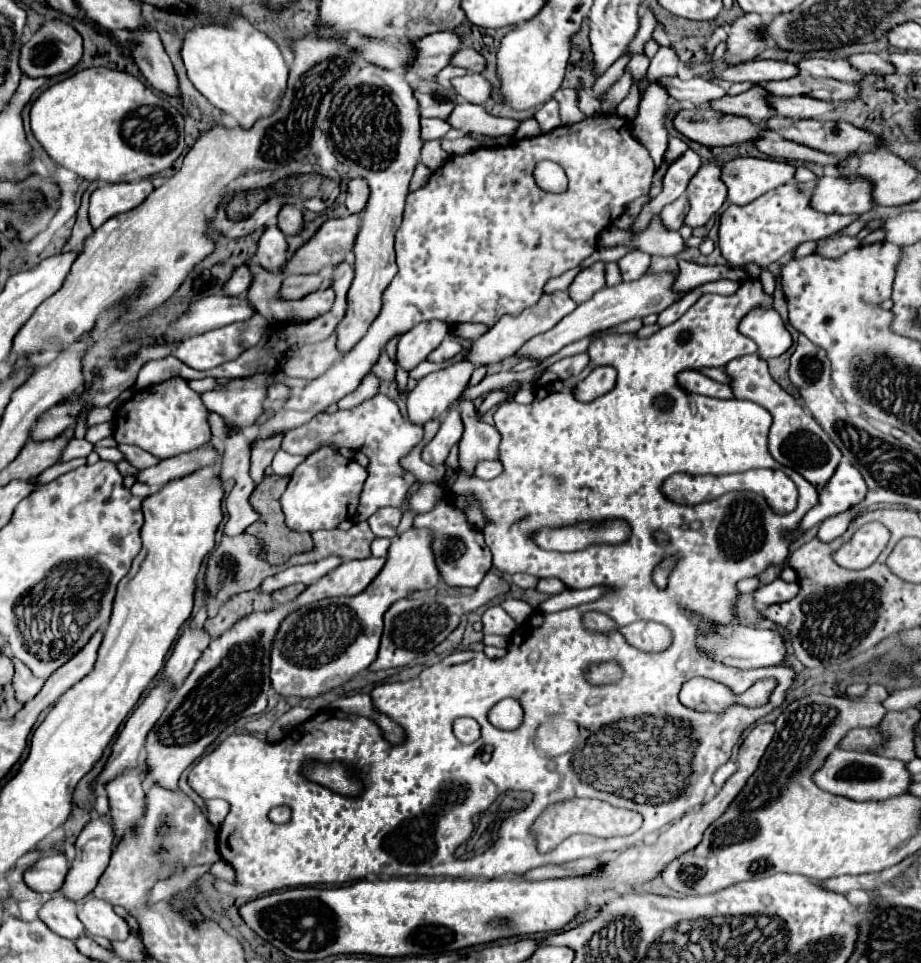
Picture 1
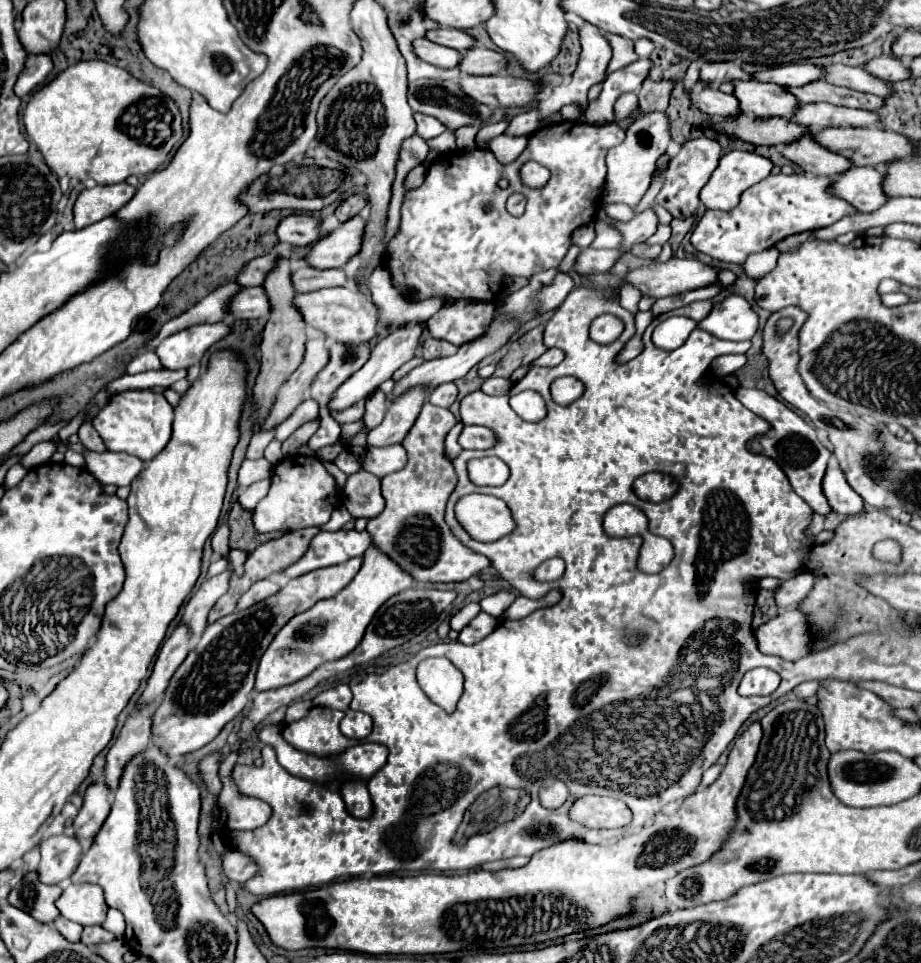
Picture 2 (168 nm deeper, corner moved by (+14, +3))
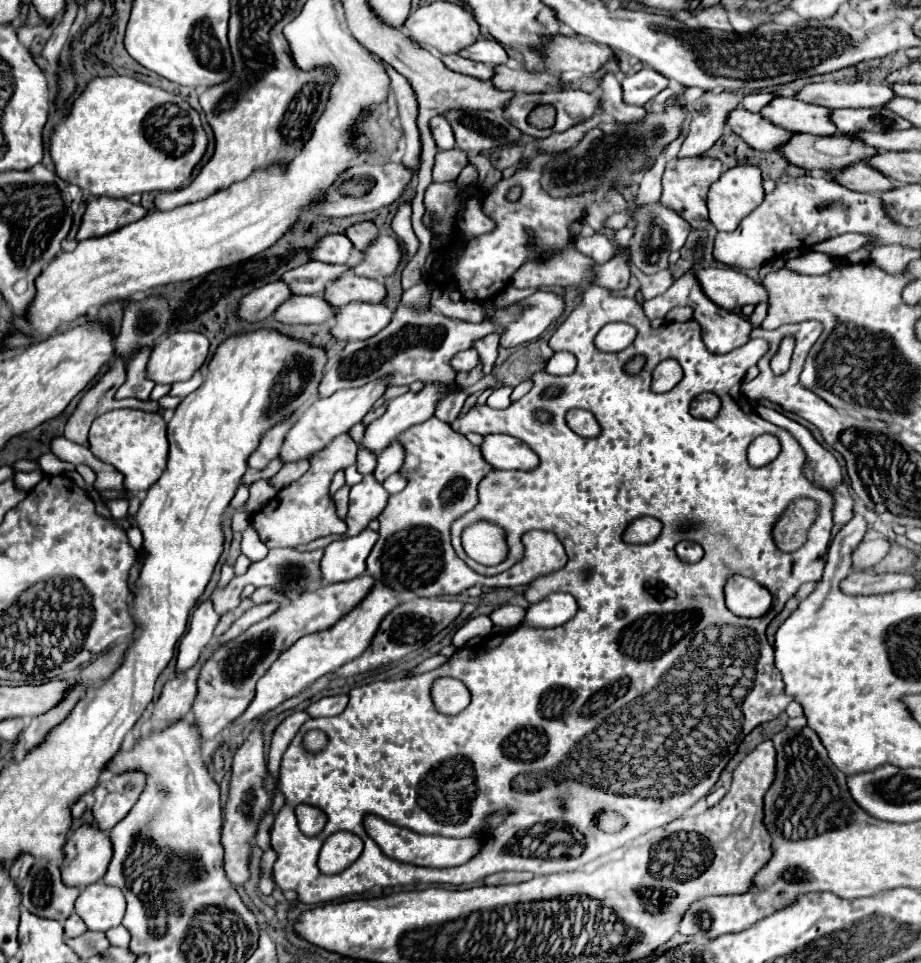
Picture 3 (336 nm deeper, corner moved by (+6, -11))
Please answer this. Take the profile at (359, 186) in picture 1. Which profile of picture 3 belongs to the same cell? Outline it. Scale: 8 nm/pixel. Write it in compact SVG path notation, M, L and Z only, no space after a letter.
M360 222L348 228L348 238L354 242L354 246L364 252L368 248L368 244L372 244L372 240L376 240L378 236L378 228L374 226L374 222Z

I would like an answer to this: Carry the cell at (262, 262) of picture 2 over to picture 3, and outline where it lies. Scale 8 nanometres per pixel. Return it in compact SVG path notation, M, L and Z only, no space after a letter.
M312 260L308 264L302 264L282 276L292 288L294 294L322 294L328 284L338 280L344 272L348 272L350 266L346 264L326 264Z

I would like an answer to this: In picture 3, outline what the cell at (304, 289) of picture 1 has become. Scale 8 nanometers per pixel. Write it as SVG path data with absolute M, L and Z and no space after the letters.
M346 272L336 280L336 284L330 284L324 292L324 298L334 306L342 308L350 302L370 302L380 304L386 298L386 286L378 280L370 280L364 276L356 276L354 272Z

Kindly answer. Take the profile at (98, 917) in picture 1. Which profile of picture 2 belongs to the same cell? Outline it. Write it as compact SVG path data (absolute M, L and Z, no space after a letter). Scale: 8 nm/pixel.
M68 884L56 900L60 914L80 926L102 926L106 920L106 902L100 886L94 884Z

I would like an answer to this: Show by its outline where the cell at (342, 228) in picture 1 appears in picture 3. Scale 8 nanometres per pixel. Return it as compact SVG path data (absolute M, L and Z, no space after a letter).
M380 234L364 252L364 260L362 264L358 264L356 268L352 268L358 276L366 276L366 278L374 278L374 280L384 280L392 274L396 274L396 270L402 264L402 244L398 238L394 236L384 236Z

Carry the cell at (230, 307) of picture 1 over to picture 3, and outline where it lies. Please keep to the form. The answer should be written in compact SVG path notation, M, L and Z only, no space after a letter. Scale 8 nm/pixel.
M292 296L276 310L276 320L284 324L320 324L336 316L338 308L326 304L322 296Z

